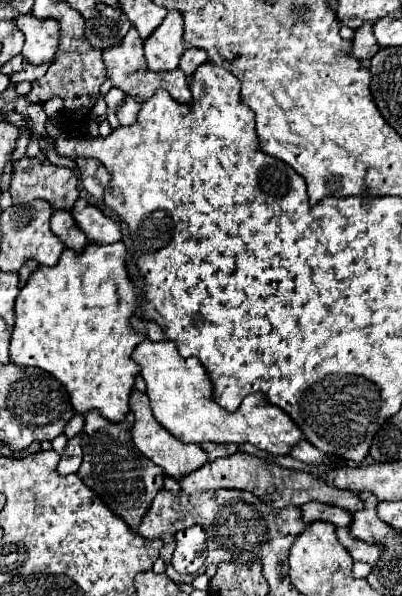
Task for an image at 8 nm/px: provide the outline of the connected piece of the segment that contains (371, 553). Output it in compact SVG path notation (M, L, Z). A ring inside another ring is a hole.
M337 528L337 540L349 550L349 554L353 556L353 560L369 562L369 564L373 566L373 564L379 560L379 556L381 556L381 546L355 540L355 538L351 536L349 528Z

